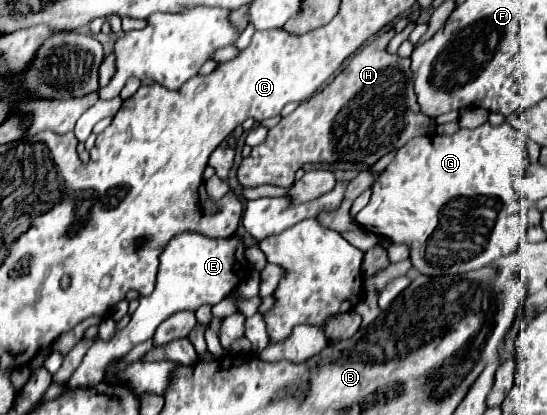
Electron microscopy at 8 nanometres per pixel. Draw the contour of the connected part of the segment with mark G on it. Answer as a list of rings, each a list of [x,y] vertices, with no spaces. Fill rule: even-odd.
[[[483,124],[475,130],[469,130],[469,128],[461,128],[459,132],[451,134],[451,136],[439,136],[439,134],[431,134],[431,136],[417,136],[413,138],[411,142],[407,142],[403,148],[399,148],[395,160],[383,170],[379,182],[373,186],[373,194],[371,194],[371,200],[369,204],[355,216],[355,220],[369,232],[373,234],[379,234],[379,236],[385,236],[385,238],[391,238],[395,244],[407,244],[411,248],[411,264],[413,268],[417,268],[421,274],[427,274],[427,276],[443,276],[443,274],[463,274],[463,272],[469,272],[469,270],[477,270],[477,268],[483,268],[487,264],[491,264],[493,260],[505,256],[505,254],[511,254],[517,250],[519,246],[519,240],[521,240],[521,226],[519,226],[519,220],[521,220],[521,214],[525,212],[525,200],[521,204],[521,198],[523,192],[519,192],[519,186],[521,186],[521,180],[523,180],[523,174],[525,170],[531,166],[529,161],[528,152],[526,149],[527,138],[523,134],[519,134],[515,128],[511,128],[509,124],[501,124],[501,126],[491,126],[491,124]]]

